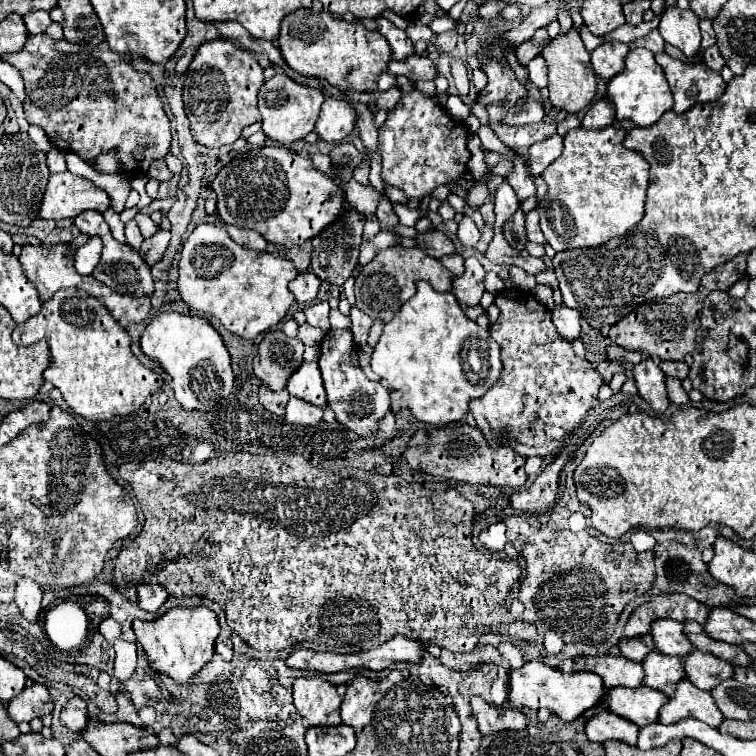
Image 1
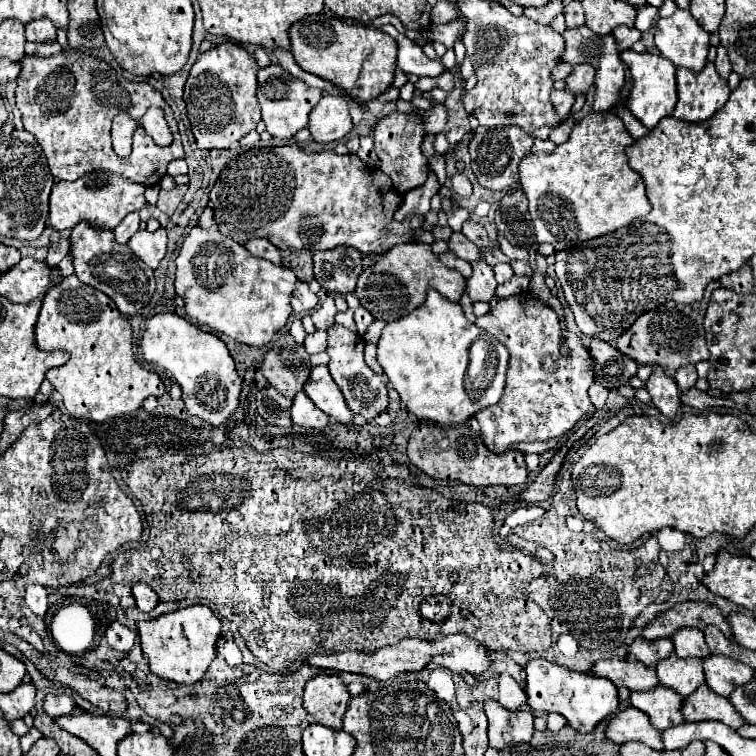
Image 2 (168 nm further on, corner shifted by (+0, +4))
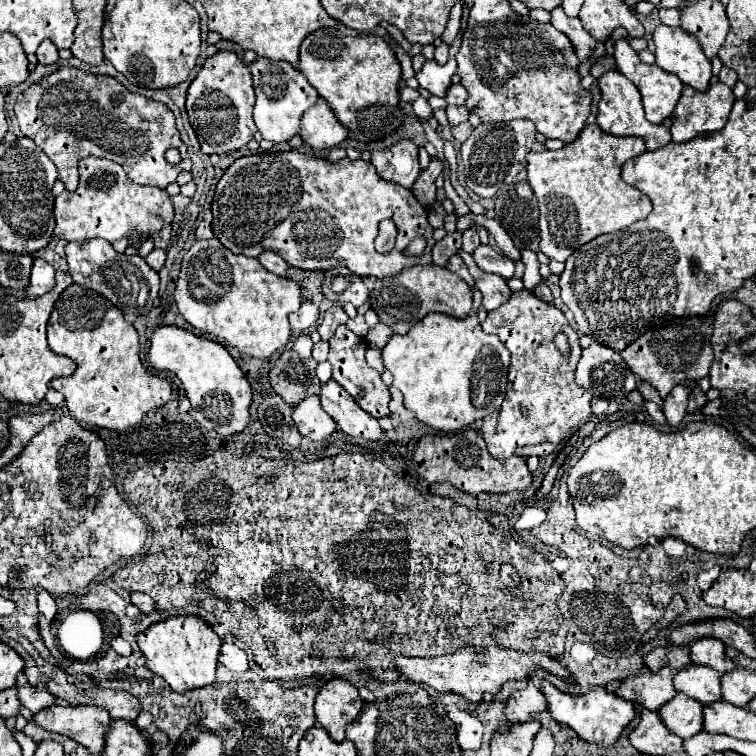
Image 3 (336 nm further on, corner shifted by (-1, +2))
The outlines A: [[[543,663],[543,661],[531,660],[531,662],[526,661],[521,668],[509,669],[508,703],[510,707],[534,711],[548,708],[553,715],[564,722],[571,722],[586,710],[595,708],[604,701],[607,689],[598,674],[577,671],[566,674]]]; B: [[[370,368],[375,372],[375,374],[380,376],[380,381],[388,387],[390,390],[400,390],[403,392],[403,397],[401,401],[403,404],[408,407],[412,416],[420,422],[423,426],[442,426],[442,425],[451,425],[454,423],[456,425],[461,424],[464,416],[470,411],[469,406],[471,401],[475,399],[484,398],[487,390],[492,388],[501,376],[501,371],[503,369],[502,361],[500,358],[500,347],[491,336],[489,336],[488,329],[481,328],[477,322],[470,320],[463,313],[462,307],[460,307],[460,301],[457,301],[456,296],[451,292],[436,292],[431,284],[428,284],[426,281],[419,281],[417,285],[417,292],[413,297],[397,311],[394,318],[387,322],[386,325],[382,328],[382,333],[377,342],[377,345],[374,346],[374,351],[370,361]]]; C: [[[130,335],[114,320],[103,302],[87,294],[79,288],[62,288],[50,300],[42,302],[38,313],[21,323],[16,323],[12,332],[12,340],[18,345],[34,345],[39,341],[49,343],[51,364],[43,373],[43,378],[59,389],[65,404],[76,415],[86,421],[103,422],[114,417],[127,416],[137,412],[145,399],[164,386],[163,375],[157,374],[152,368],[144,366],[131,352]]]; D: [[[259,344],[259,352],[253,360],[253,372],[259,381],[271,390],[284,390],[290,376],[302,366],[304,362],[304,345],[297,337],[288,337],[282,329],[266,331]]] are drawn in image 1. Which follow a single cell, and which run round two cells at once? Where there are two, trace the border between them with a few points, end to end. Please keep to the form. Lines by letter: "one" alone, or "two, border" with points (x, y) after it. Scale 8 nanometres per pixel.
A: one
B: one
C: one
D: one

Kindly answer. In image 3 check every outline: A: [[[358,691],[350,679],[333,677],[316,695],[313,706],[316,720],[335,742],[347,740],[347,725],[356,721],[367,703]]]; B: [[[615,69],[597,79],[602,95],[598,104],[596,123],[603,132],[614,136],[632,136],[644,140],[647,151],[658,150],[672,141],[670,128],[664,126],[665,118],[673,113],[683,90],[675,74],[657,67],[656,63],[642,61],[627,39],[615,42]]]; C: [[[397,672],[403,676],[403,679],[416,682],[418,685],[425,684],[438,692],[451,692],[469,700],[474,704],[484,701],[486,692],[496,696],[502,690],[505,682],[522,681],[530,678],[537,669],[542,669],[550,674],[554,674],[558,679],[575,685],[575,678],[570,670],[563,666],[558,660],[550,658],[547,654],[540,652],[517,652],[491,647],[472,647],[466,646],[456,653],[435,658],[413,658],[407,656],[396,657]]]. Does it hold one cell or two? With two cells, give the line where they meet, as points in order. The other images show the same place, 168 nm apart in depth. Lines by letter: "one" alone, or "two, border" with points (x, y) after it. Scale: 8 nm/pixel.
A: one
B: two, border (614, 69), (625, 76), (639, 93), (644, 116), (654, 123), (661, 124)
C: one

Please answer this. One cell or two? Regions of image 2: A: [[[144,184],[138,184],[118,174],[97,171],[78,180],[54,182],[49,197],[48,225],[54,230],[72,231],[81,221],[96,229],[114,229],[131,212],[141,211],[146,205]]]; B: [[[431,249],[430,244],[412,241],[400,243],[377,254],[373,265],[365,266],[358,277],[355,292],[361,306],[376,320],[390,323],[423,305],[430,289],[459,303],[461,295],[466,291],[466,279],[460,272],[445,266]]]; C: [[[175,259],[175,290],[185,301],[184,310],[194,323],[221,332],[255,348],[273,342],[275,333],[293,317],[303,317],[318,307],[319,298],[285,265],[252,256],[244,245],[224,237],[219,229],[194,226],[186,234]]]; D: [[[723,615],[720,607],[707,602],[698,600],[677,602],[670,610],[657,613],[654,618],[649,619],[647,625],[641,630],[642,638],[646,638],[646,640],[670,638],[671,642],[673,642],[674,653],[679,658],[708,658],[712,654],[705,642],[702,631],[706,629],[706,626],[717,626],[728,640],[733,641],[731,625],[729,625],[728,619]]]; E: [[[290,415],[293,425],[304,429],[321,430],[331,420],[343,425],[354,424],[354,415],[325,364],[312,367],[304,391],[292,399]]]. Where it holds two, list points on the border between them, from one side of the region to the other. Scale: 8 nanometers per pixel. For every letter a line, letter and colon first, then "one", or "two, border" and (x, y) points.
A: one
B: one
C: two, border (298, 280), (294, 284), (289, 301), (293, 316)
D: two, border (701, 630), (684, 626), (677, 629), (670, 637)
E: two, border (304, 391), (317, 406), (331, 419)

